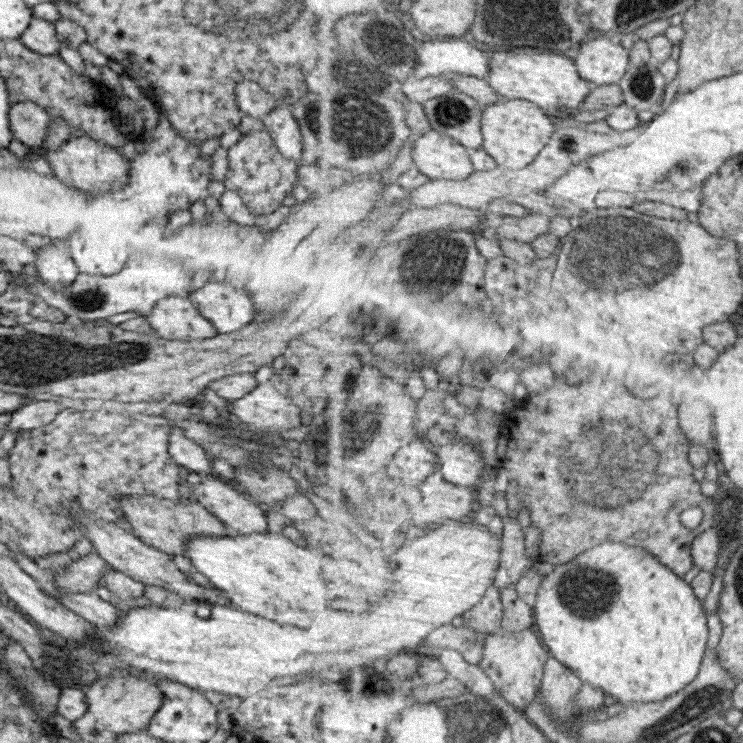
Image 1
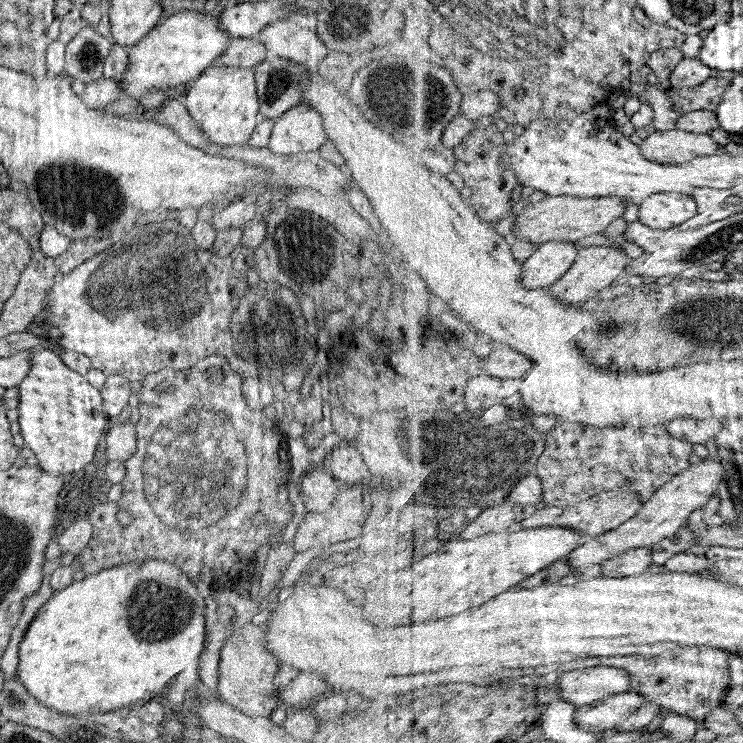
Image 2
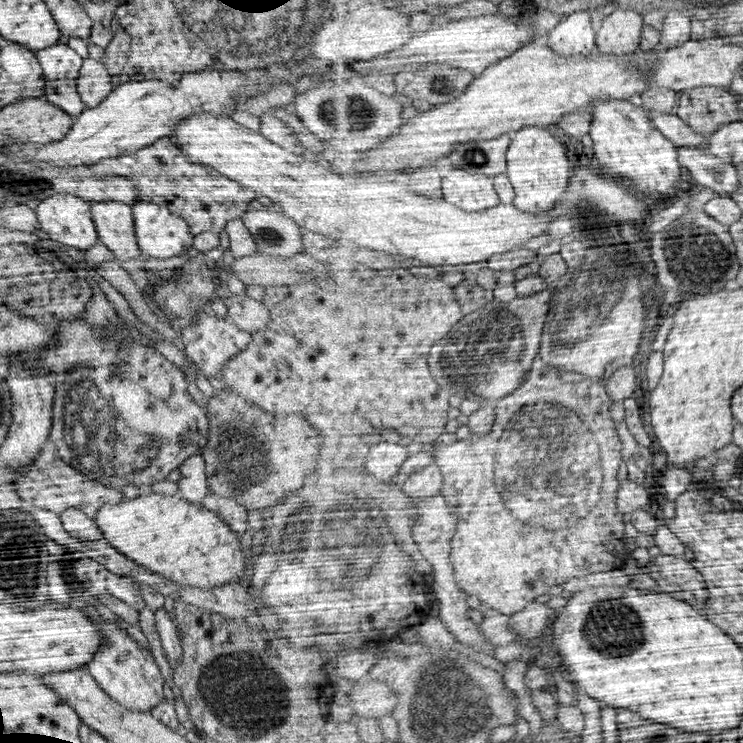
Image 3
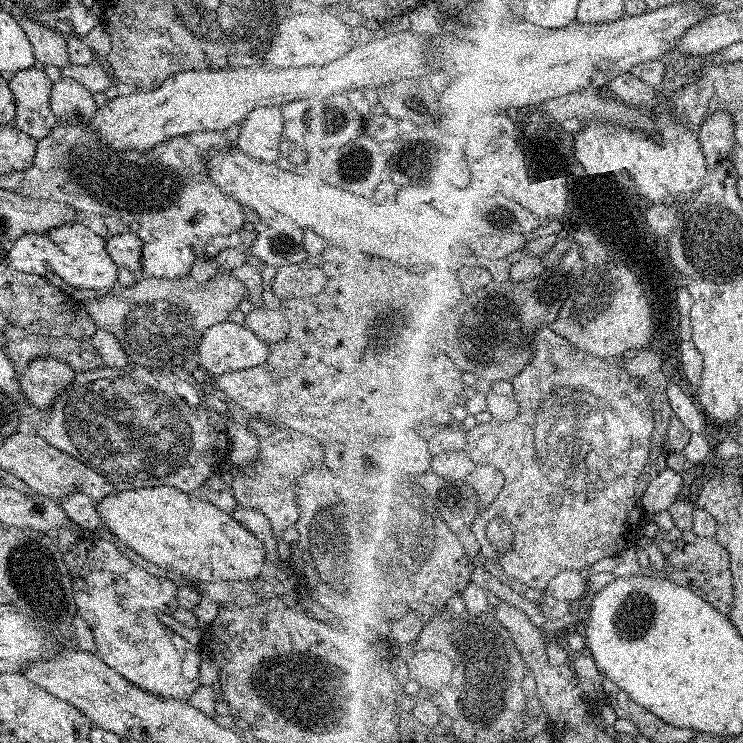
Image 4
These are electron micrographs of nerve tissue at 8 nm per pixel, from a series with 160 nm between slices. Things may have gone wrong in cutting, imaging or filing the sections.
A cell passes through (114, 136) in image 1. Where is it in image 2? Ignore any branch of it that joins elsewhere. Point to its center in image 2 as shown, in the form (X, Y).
(707, 98)

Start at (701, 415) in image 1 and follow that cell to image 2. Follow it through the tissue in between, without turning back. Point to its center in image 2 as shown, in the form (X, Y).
(120, 437)

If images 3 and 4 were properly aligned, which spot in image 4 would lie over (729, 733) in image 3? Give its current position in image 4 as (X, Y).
(731, 723)

